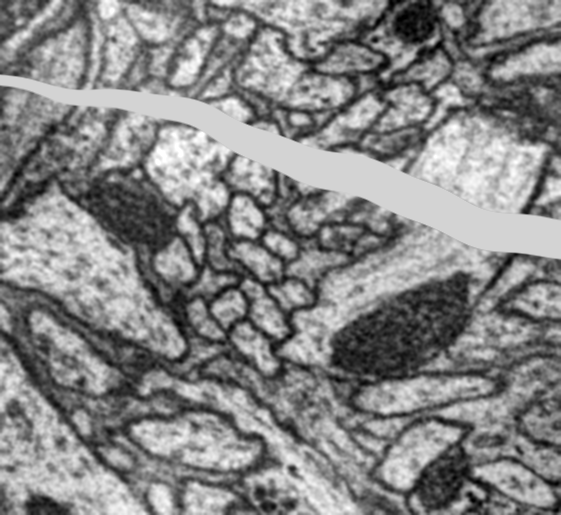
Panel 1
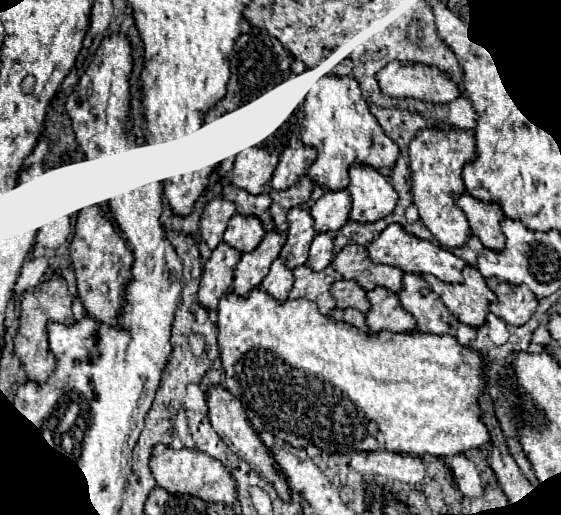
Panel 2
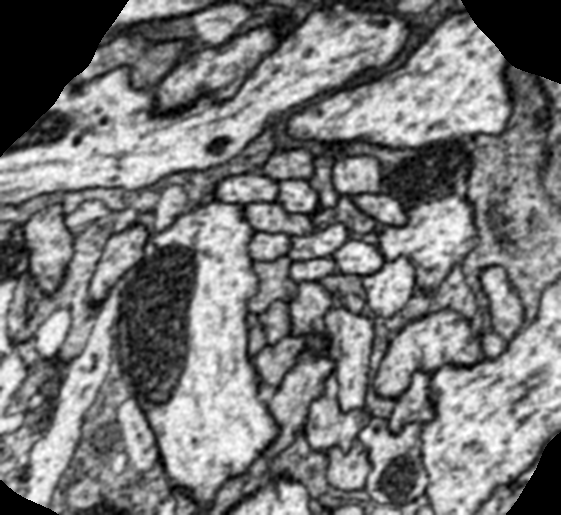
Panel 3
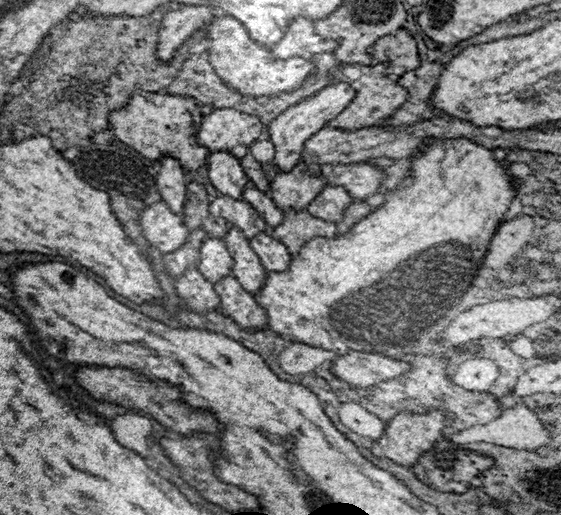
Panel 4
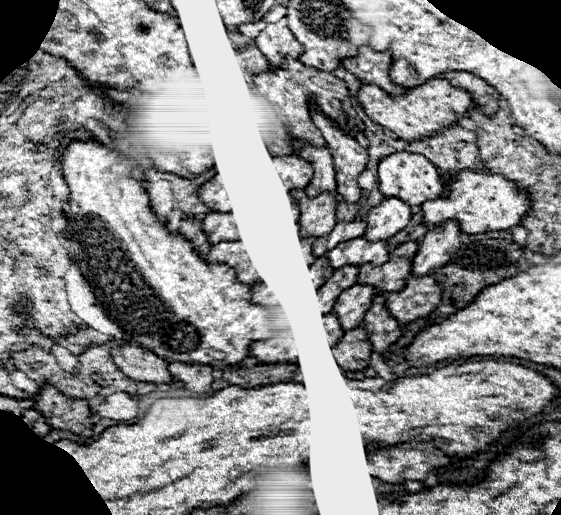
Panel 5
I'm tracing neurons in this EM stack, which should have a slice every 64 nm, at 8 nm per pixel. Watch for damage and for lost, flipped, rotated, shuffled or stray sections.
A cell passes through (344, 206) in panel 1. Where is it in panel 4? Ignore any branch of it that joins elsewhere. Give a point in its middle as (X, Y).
(291, 191)

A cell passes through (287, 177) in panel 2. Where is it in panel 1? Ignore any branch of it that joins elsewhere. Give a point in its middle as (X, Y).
(186, 223)

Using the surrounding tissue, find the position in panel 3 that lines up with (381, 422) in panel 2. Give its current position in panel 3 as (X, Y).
(175, 412)

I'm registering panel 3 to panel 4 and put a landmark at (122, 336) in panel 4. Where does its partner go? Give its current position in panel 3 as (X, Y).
(300, 72)

